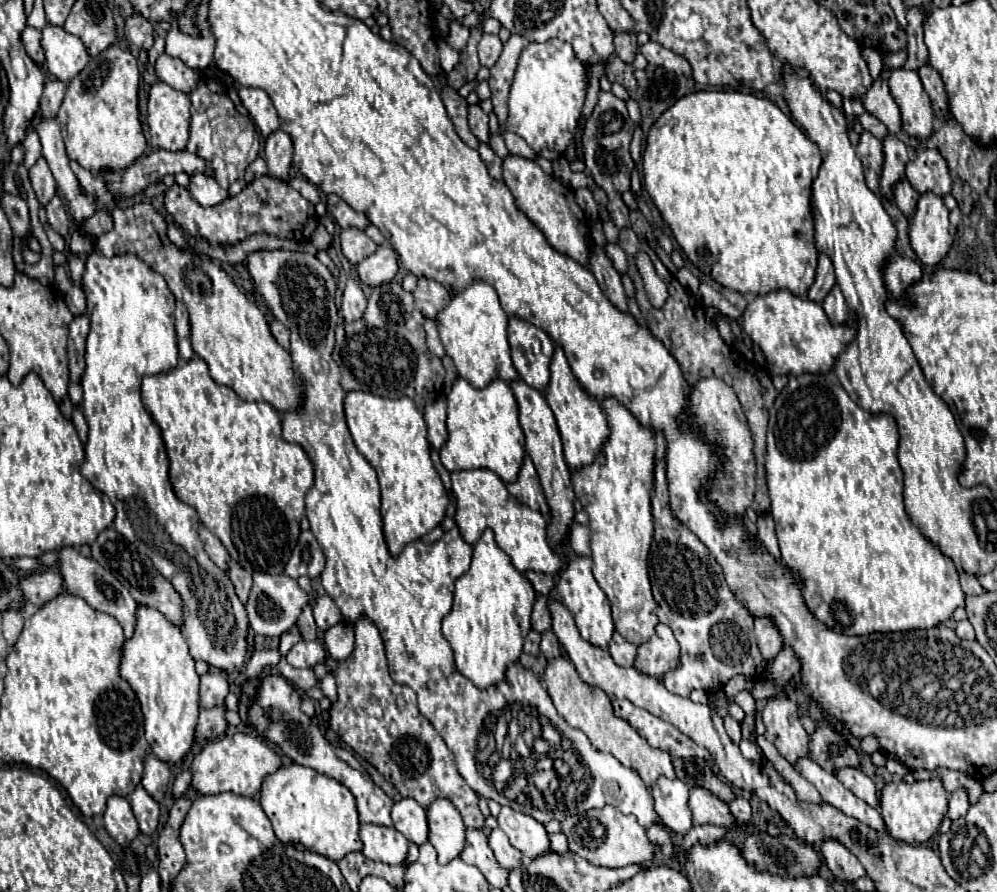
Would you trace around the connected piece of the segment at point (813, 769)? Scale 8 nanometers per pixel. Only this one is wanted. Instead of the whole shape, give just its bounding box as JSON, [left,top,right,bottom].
[794,756,886,832]

